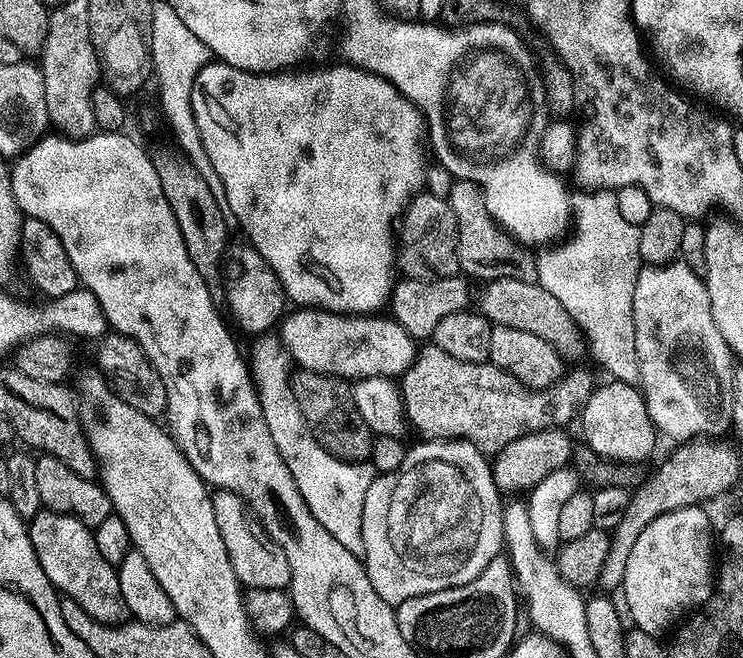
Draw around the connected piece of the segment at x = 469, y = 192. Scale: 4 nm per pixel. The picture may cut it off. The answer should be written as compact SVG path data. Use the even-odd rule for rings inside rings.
M455 181L447 198L450 210L454 210L458 246L456 257L460 260L460 272L473 281L487 282L498 278L518 278L518 282L538 281L536 269L537 257L530 256L525 247L519 246L504 230L498 227L495 220L484 208L484 197L474 182ZM473 276L473 277L472 277Z

